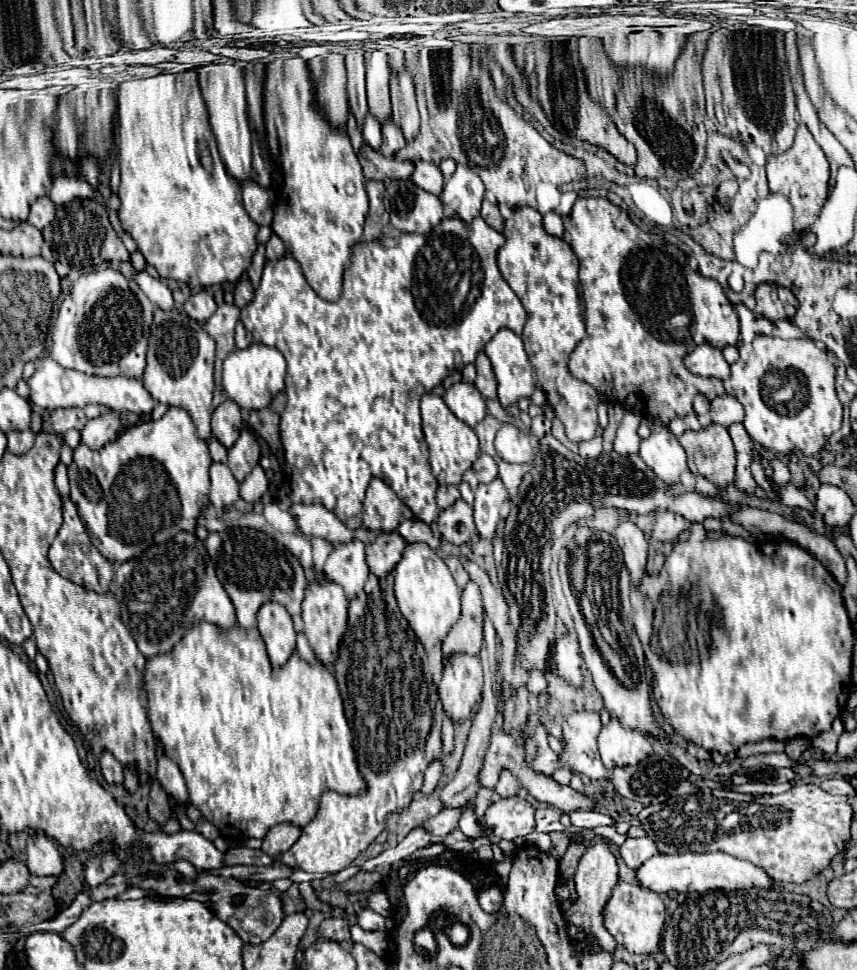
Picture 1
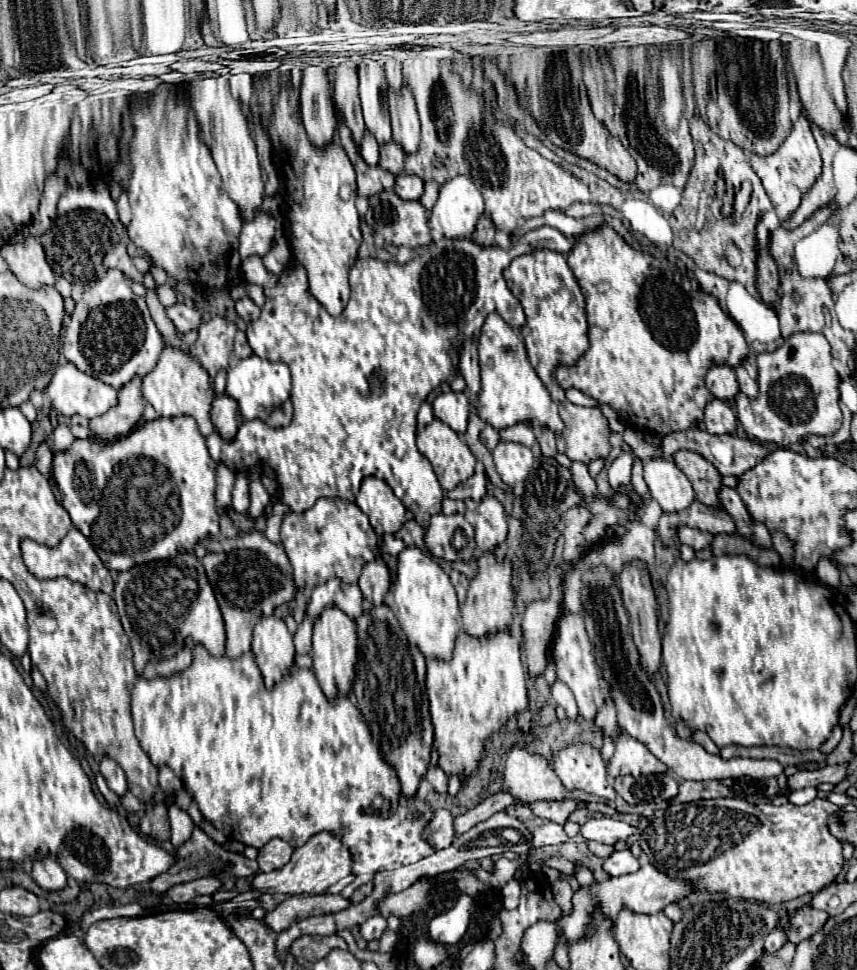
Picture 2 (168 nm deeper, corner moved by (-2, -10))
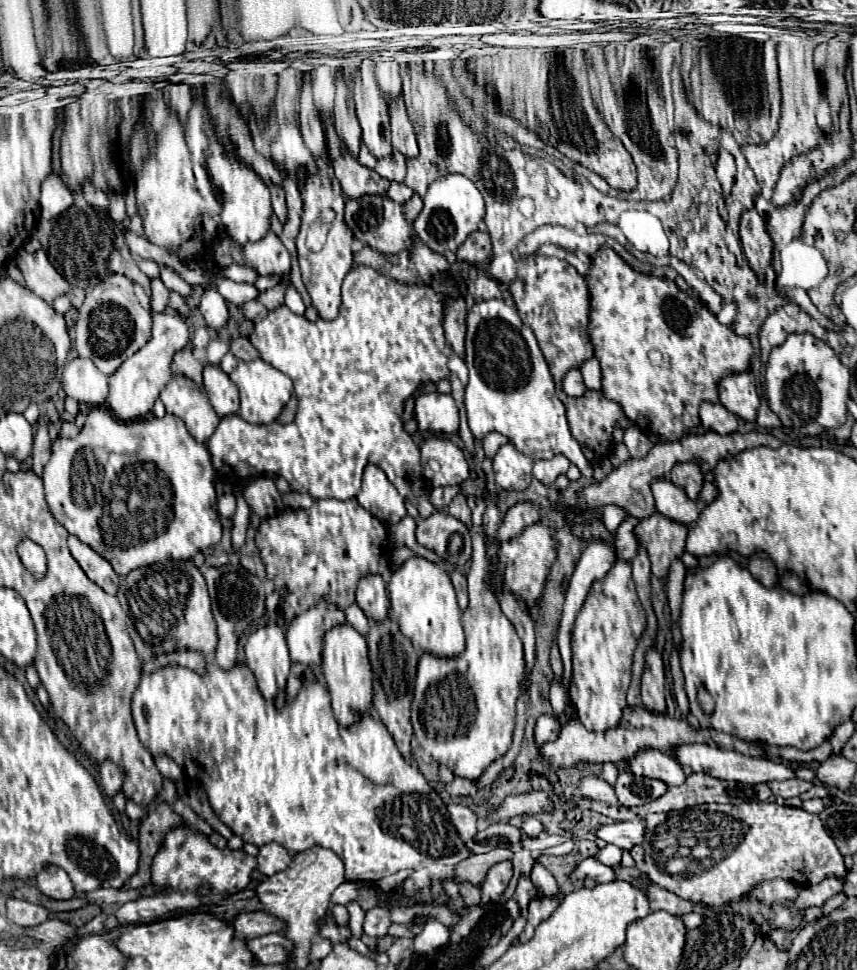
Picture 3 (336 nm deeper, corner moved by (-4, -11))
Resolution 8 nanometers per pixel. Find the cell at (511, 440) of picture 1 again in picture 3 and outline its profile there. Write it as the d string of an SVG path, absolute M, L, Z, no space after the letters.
M503 444L493 458L493 470L495 484L501 490L525 490L533 478L533 458L513 450L509 444Z

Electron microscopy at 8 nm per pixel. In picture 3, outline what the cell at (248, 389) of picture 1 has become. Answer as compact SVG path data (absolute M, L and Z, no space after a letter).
M261 358L251 360L251 362L239 362L237 370L231 372L229 378L239 388L239 394L241 394L239 414L243 420L247 420L251 424L269 424L269 422L277 420L277 416L281 414L283 406L289 402L291 392L293 392L291 378Z

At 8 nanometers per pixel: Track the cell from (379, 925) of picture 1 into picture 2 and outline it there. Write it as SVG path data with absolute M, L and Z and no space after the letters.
M375 915L375 917L369 917L369 919L361 925L361 935L363 935L363 939L373 941L373 939L379 939L379 937L383 935L385 929L387 929L385 917Z

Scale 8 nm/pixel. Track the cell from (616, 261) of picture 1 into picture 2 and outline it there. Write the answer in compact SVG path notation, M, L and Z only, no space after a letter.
M607 225L581 235L567 255L567 263L585 297L591 345L573 367L557 369L559 385L563 389L575 387L601 405L609 405L633 429L653 431L661 437L673 431L687 431L699 423L707 401L713 399L705 387L707 369L713 365L737 367L749 353L747 341L735 321L719 307L715 297L701 289L693 291L689 279L673 263L635 251Z

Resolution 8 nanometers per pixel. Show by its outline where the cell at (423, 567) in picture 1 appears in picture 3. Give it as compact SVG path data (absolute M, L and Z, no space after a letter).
M413 556L393 572L387 592L391 600L391 614L395 616L401 634L405 634L415 648L441 658L455 658L461 650L465 650L461 608L457 606L455 590L447 572L439 570L425 558Z

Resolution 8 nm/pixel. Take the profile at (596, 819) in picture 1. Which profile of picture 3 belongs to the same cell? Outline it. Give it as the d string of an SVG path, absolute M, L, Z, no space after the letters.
M611 822L611 824L603 824L595 836L605 840L607 844L615 844L621 850L629 850L635 844L643 842L643 824L637 822Z

